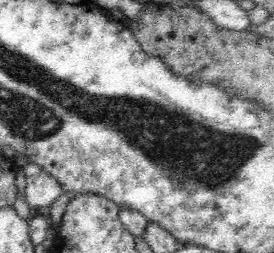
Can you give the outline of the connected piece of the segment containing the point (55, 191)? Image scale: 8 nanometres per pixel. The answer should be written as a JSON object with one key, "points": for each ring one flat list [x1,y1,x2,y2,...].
{"points":[[18,157,16,164,17,168,22,166,25,173,23,197,25,197,29,207,33,207,33,209,49,207,62,194,55,178,39,169,39,166,26,165]]}

